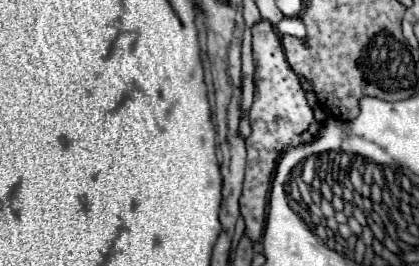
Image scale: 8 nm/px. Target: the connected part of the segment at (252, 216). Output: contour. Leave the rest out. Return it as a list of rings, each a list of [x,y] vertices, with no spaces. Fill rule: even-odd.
[[[259,20],[251,28],[253,32],[253,62],[255,62],[255,98],[249,110],[251,136],[247,138],[247,172],[241,196],[241,216],[245,218],[245,236],[251,242],[259,242],[265,226],[267,194],[271,178],[277,166],[277,158],[289,146],[301,146],[317,138],[321,122],[315,120],[313,108],[305,100],[305,90],[299,84],[297,74],[285,58],[285,50],[279,34],[269,20]]]

